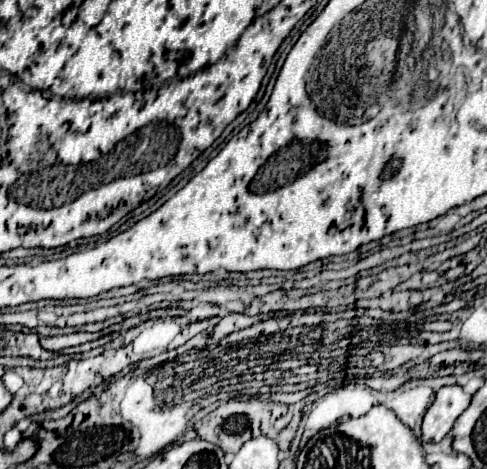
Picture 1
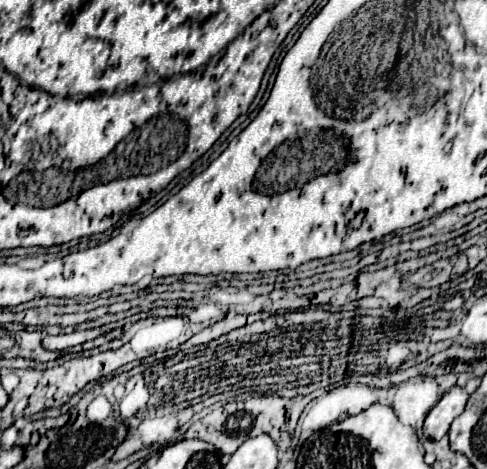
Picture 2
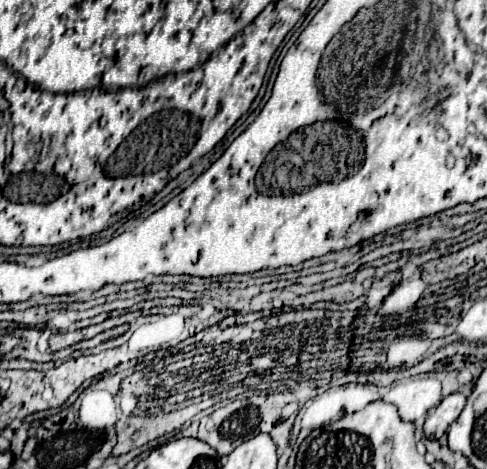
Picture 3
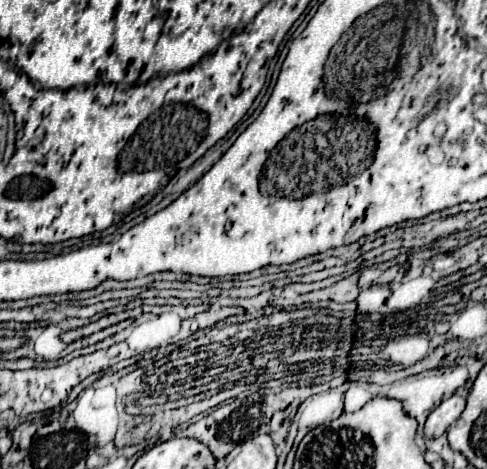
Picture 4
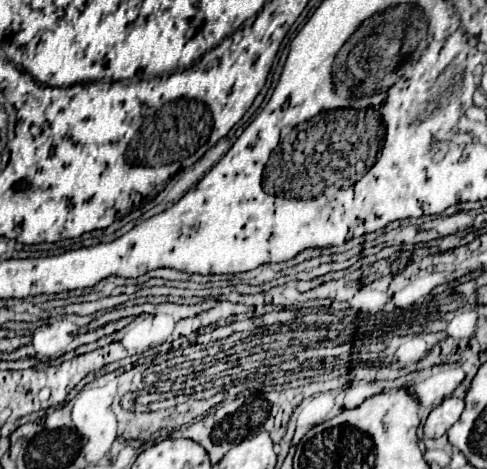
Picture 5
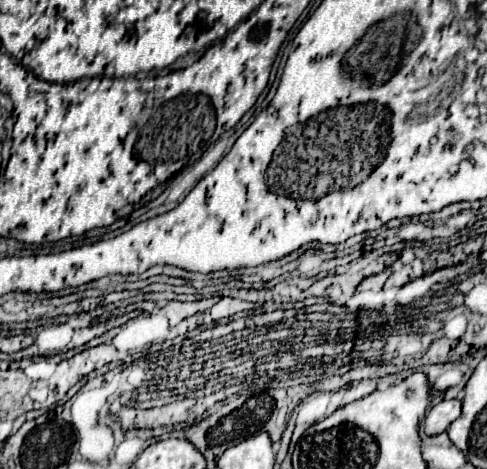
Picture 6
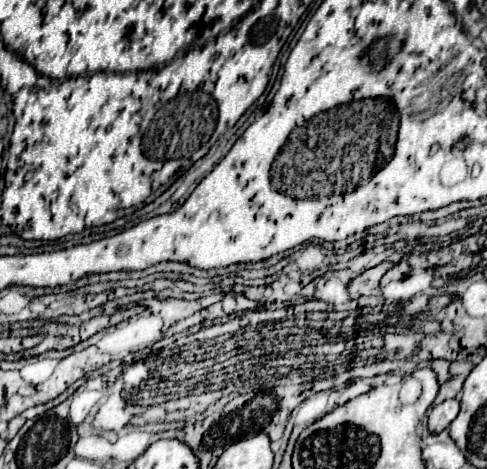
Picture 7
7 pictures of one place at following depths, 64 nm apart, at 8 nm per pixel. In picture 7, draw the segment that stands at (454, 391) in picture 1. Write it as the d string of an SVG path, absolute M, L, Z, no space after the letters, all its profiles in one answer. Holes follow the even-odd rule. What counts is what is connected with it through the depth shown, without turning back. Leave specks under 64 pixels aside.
M444 400L442 404L434 406L428 414L428 432L430 434L440 434L458 416L458 410L460 410L458 400Z

